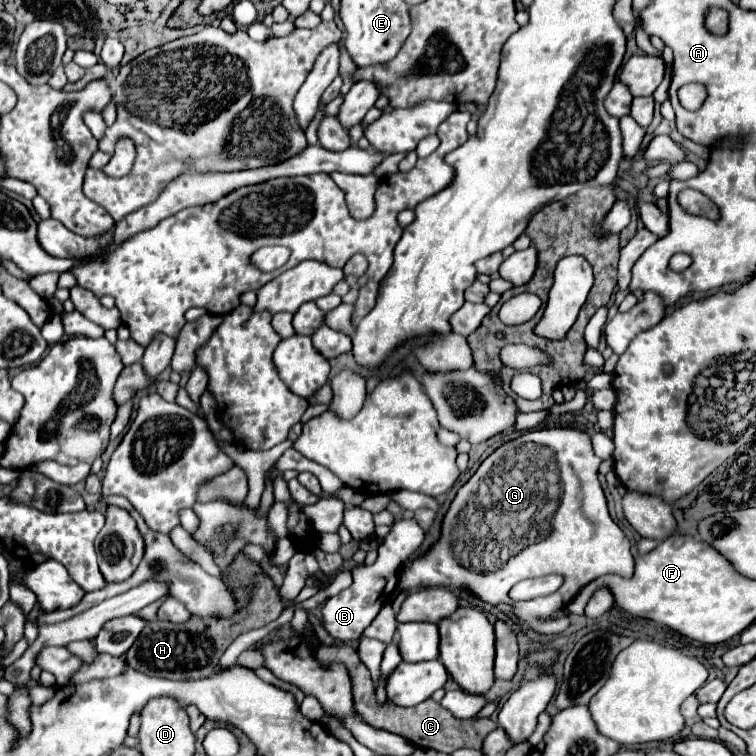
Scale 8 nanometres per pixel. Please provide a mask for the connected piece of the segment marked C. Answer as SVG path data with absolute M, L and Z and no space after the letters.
M347 644L319 646L315 650L315 658L321 662L321 666L329 666L331 662L345 664L345 668L349 672L349 678L351 678L351 686L353 686L353 708L355 708L355 714L365 720L365 724L369 724L373 728L393 732L393 734L399 734L399 736L407 738L409 742L413 742L417 748L431 748L431 750L437 750L437 752L447 752L447 754L455 752L457 748L477 748L479 750L483 736L497 728L497 724L491 718L459 720L451 712L447 712L443 706L433 702L431 698L421 702L419 706L413 706L413 708L403 708L403 706L397 706L397 704L393 704L389 700L385 704L379 704L377 696L375 696L375 686L373 686L373 678L371 678L369 670L357 658L357 650L353 650Z

